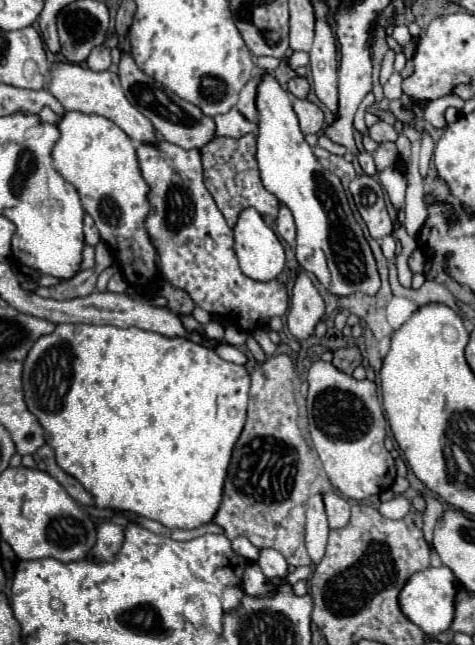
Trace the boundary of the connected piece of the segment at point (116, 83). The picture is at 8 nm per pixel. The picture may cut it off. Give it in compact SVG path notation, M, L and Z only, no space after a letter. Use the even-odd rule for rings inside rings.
M54 63L50 69L50 91L52 95L64 105L66 111L80 111L88 115L102 115L110 121L114 121L132 141L142 145L158 145L160 135L150 123L148 117L144 117L124 95L120 79L112 71L92 71L82 65L72 63Z

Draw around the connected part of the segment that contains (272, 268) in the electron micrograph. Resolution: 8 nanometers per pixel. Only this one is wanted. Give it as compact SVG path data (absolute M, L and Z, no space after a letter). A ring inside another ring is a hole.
M244 209L244 213L240 213L238 223L234 227L234 251L238 255L240 261L240 269L246 277L254 279L254 281L272 281L280 275L280 271L284 269L284 247L278 241L278 237L274 235L274 231L264 223L264 219L260 217L260 213L256 213L254 209Z

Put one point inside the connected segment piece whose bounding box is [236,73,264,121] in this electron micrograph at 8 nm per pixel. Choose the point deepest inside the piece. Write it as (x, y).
(246, 105)

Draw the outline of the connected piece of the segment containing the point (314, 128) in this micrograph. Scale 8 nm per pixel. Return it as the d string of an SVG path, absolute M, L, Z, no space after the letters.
M294 99L294 111L300 119L300 129L304 135L320 133L324 129L324 113L316 103L308 99Z

